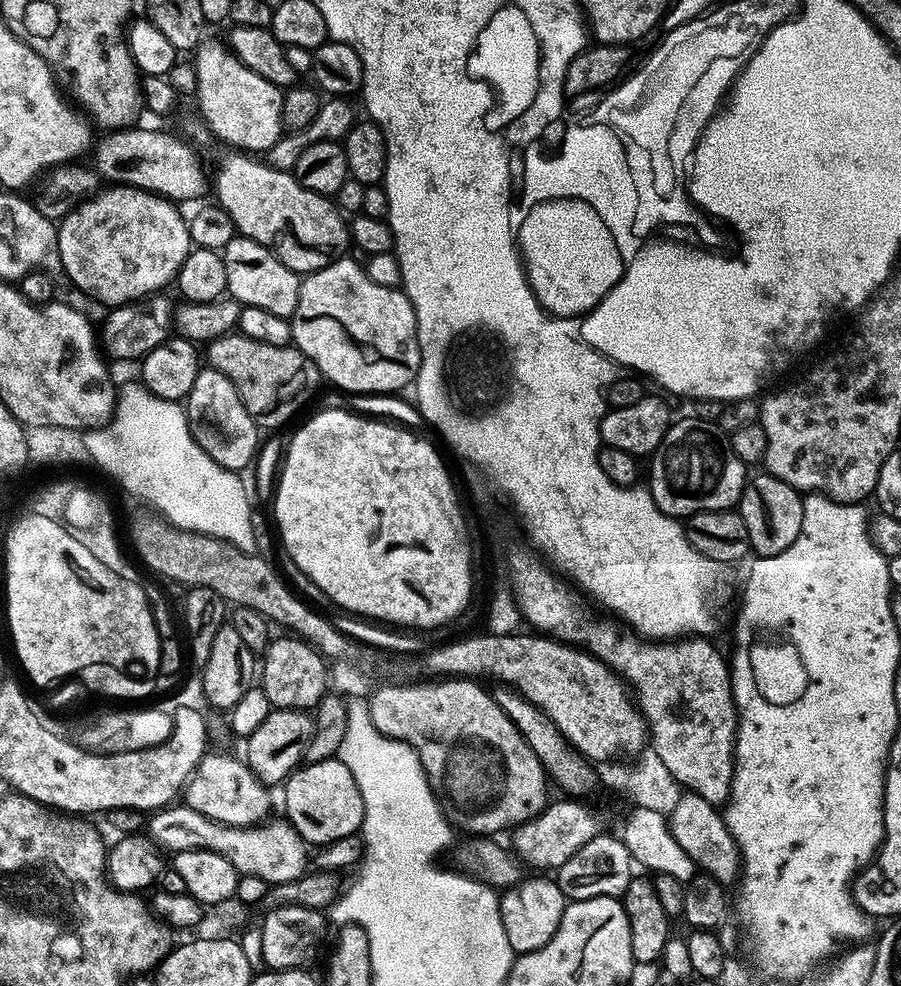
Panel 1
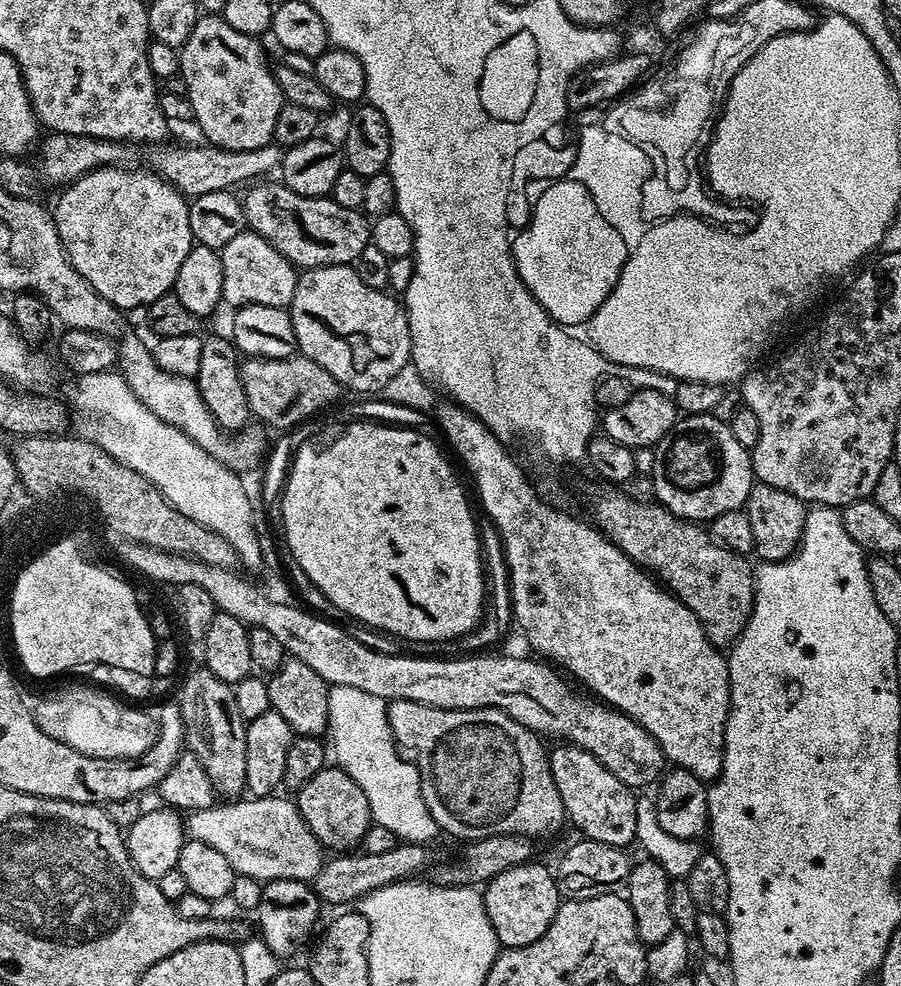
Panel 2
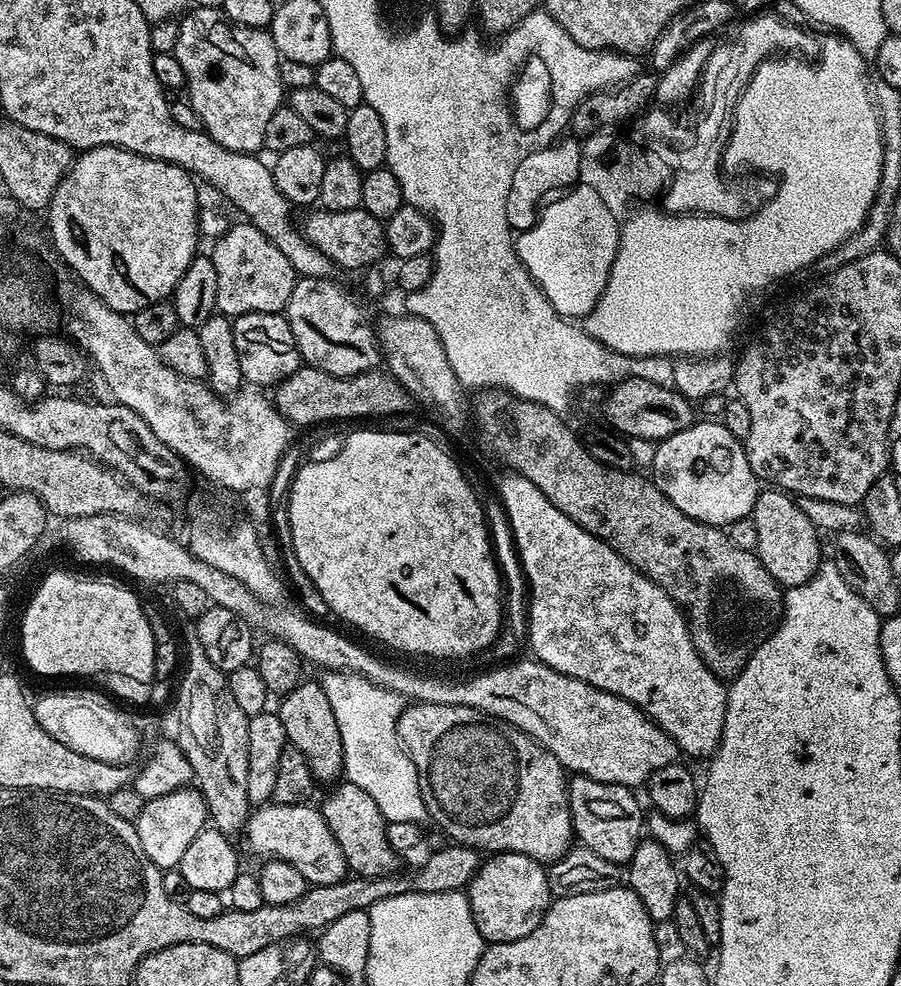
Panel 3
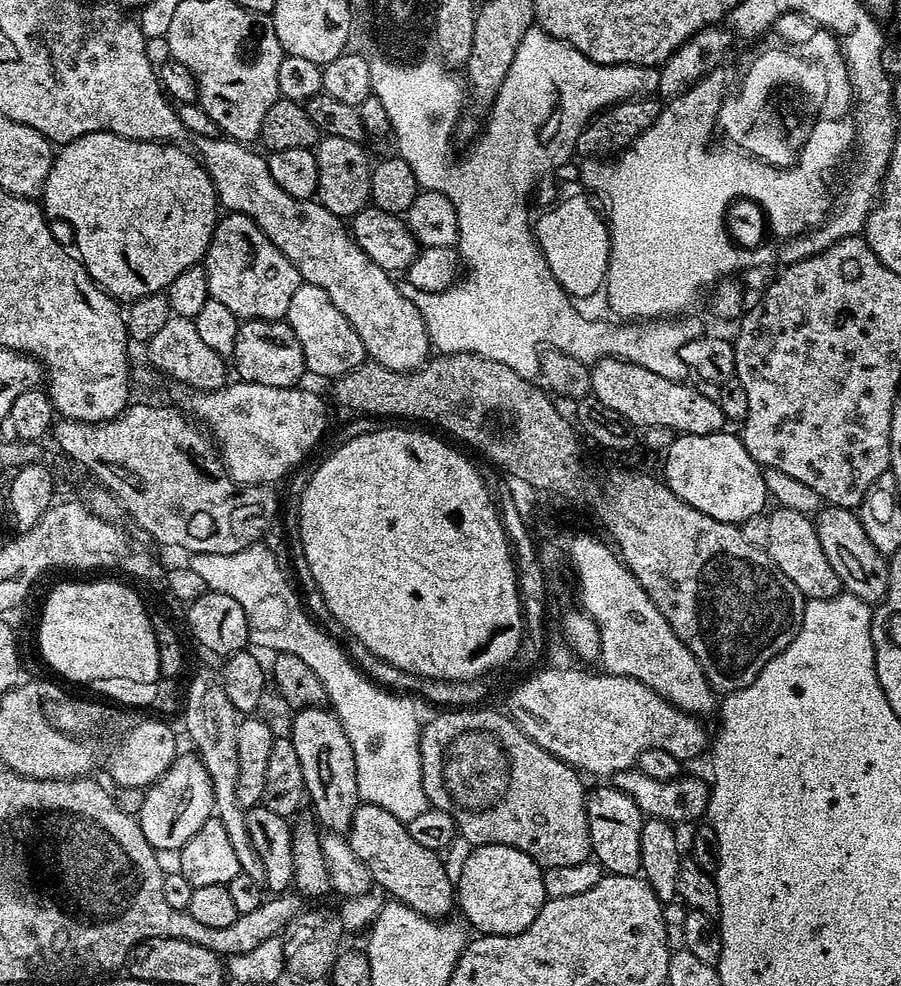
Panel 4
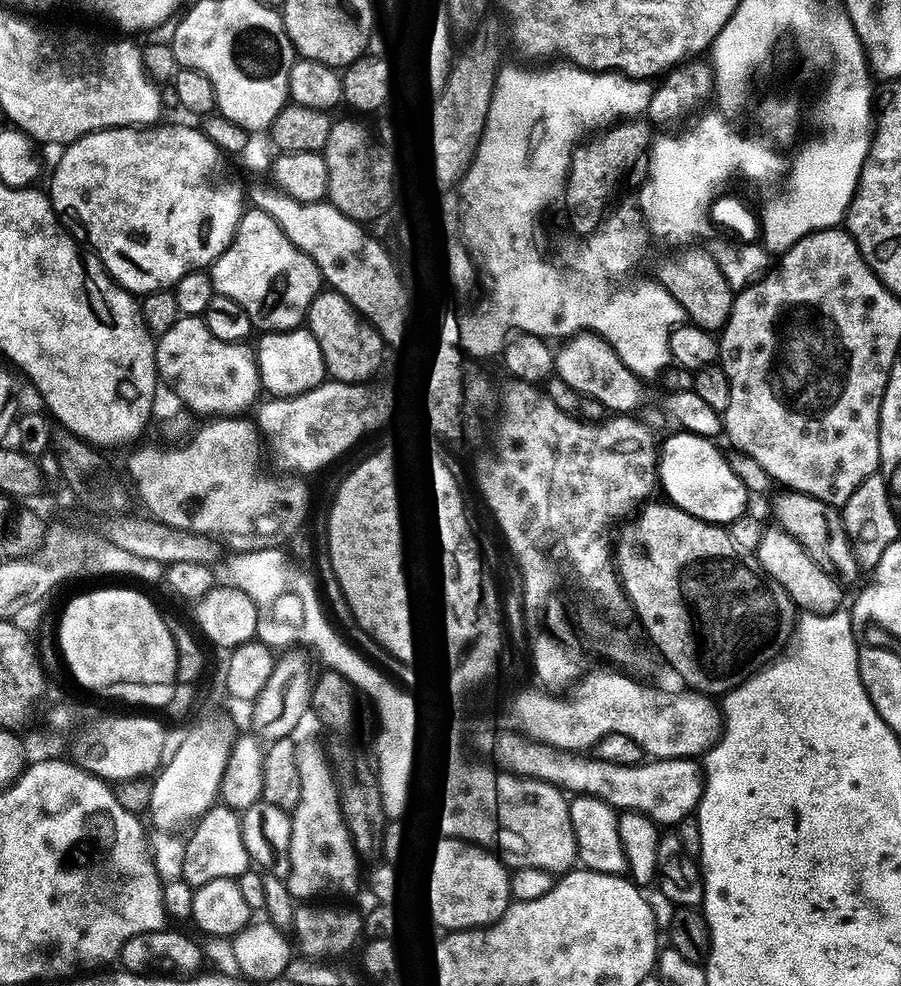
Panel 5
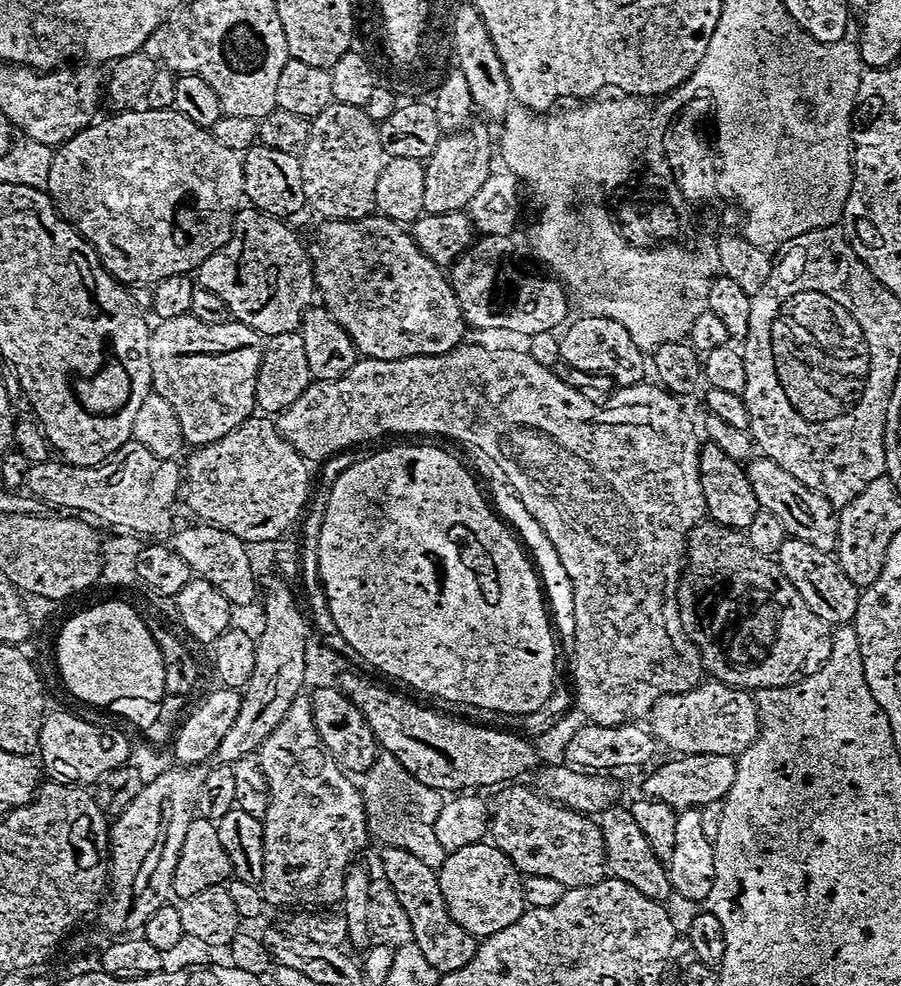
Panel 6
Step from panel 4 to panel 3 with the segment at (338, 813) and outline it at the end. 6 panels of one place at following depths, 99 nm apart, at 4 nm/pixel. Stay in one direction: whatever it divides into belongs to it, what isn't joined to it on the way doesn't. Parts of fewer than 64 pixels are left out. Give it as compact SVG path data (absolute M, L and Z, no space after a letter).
M305 679L294 690L286 693L279 704L278 715L286 729L288 743L306 754L306 762L310 762L313 778L321 785L339 781L344 771L342 734L338 734L338 721L334 719L334 710L326 699L326 690L322 690L315 679Z

